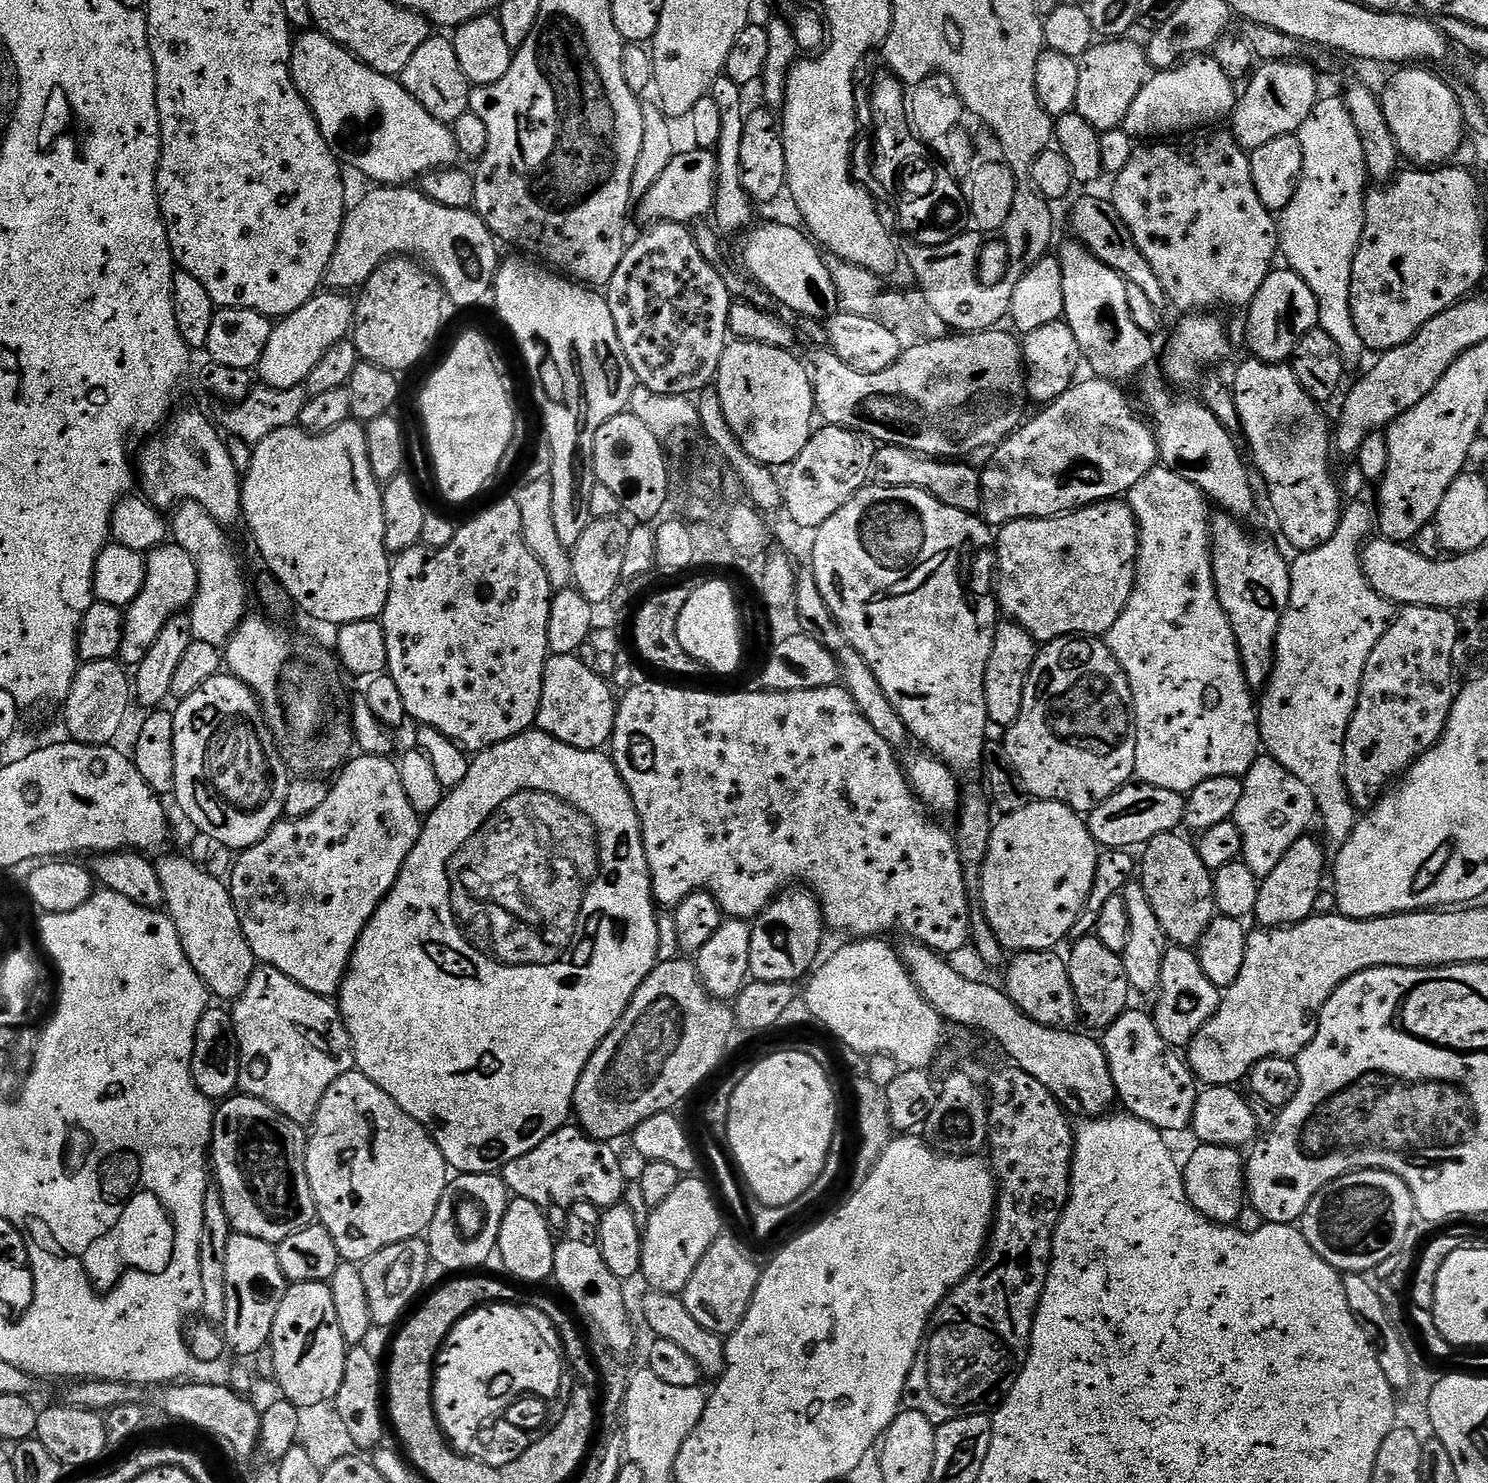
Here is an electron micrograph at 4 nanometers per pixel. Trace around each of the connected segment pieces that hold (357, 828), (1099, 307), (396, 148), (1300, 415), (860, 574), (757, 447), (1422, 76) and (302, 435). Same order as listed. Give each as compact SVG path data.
M353 755L340 769L335 780L336 785L333 783L328 789L326 802L322 802L322 806L318 806L314 814L297 820L281 819L257 844L243 849L237 855L240 857L232 868L232 880L230 879L234 910L238 910L238 922L242 922L242 934L246 934L246 942L250 942L250 950L256 955L257 961L260 964L268 964L274 970L282 970L282 974L286 974L286 978L294 978L298 986L329 998L339 993L340 983L344 981L344 973L348 971L348 961L352 959L352 951L356 949L358 938L368 925L368 919L376 913L380 903L387 898L388 891L396 885L398 874L410 850L414 850L422 827L422 818L414 810L414 806L410 806L410 800L406 798L406 792L402 790L402 778L398 778L396 764L389 757Z
M1068 238L1068 241L1058 251L1058 259L1062 268L1062 302L1064 303L1064 323L1074 330L1074 338L1078 338L1080 354L1085 365L1093 368L1095 375L1101 380L1125 382L1132 380L1139 372L1144 372L1152 363L1157 363L1158 348L1152 345L1153 337L1147 332L1138 330L1134 318L1130 318L1130 306L1126 303L1126 286L1128 285L1120 275L1110 266L1098 262L1090 250L1081 246L1080 241Z
M304 30L292 41L292 81L308 104L320 127L326 146L341 165L361 172L368 180L380 186L408 186L419 181L426 172L455 165L458 160L452 129L438 122L400 83L399 79L378 74L370 66L360 63L341 44L334 42L319 30Z
M1247 358L1236 368L1230 379L1232 401L1238 406L1240 432L1252 451L1251 460L1263 474L1268 487L1267 507L1272 507L1276 515L1276 524L1280 532L1300 552L1309 552L1312 548L1322 546L1334 534L1340 521L1342 499L1340 488L1332 477L1332 464L1328 459L1334 456L1334 432L1330 420L1320 413L1321 405L1302 390L1298 378L1294 378L1291 363L1271 364L1265 360Z
M865 486L865 487L863 487L863 488L861 488L861 489L860 489L860 491L858 491L858 492L856 492L856 493L855 493L855 494L854 494L854 495L853 495L853 496L852 496L852 497L851 497L851 498L850 498L850 500L849 500L849 501L848 501L848 502L846 502L846 504L845 504L845 505L844 505L844 506L842 506L842 508L841 508L841 509L840 509L840 510L838 510L838 512L837 512L837 513L836 513L836 514L831 514L831 516L830 516L830 518L827 518L827 520L826 520L826 522L824 522L824 523L823 523L823 524L822 524L822 525L821 525L821 526L820 526L820 528L818 528L818 529L816 529L816 530L815 530L815 532L814 532L814 535L813 535L813 536L812 536L812 537L814 537L814 538L813 538L813 540L812 540L812 564L810 564L810 571L812 571L812 573L813 573L813 574L814 574L814 578L815 578L815 579L816 579L816 581L817 581L817 582L818 582L818 590L822 590L822 598L823 598L823 599L824 599L824 601L825 601L825 602L826 602L826 606L827 606L827 607L828 607L828 608L829 608L829 610L830 610L830 611L831 611L831 612L832 612L832 617L834 617L834 618L835 618L835 620L836 620L836 621L837 621L837 622L838 622L838 626L839 626L839 627L840 627L840 628L841 628L841 629L842 629L842 630L843 630L843 632L844 632L844 633L845 633L845 634L846 634L846 638L847 638L847 639L848 639L848 641L849 641L849 642L850 642L850 646L854 646L854 650L858 650L858 654L862 654L862 658L866 658L866 666L870 666L870 670L874 670L874 678L878 678L878 682L882 682L882 690L886 690L886 698L890 698L890 706L894 706L894 710L898 710L898 718L902 718L902 722L903 722L903 723L904 723L904 725L905 725L905 726L906 726L906 730L907 730L907 731L908 731L908 735L909 735L909 737L911 737L911 739L912 739L912 740L913 740L913 741L914 741L914 740L915 740L915 739L916 739L916 740L917 740L917 742L918 742L918 743L920 743L920 744L921 744L921 746L922 746L922 747L924 747L924 748L921 748L921 749L924 749L924 750L927 750L927 751L928 751L928 752L929 752L929 753L931 753L931 755L933 755L933 756L935 756L935 757L936 757L936 759L937 759L937 760L940 760L940 761L942 761L942 763L943 763L943 764L944 764L944 765L945 765L945 766L946 766L946 767L947 767L947 768L951 768L951 769L952 769L952 771L953 771L953 772L955 772L955 773L957 773L957 774L963 774L963 772L972 772L972 771L974 771L974 770L975 770L975 768L976 768L976 771L977 771L977 769L979 769L979 768L980 768L980 767L981 767L981 764L982 764L982 761L983 761L983 758L984 758L984 745L985 745L985 743L986 743L986 741L987 741L987 740L988 740L988 739L989 739L989 736L990 736L990 733L988 733L988 732L987 732L987 728L990 728L990 721L989 721L989 718L988 718L988 711L987 711L987 710L986 710L986 690L985 690L985 689L984 689L984 679L985 679L985 678L986 678L986 662L987 662L987 661L988 661L988 659L989 659L989 658L990 658L990 650L991 650L991 649L992 649L992 639L993 639L993 638L994 638L994 634L995 634L995 633L996 633L996 626L997 626L997 623L998 623L998 605L997 605L997 603L996 603L996 597L995 597L995 595L993 595L993 592L994 592L994 577L995 577L995 576L996 576L996 575L997 575L997 572L998 572L998 569L997 569L997 566L996 566L996 553L995 553L995 551L994 551L994 532L993 532L993 529L992 529L992 528L991 528L991 527L989 527L989 525L988 525L988 524L987 524L987 523L985 523L985 521L984 521L984 520L983 520L983 519L981 519L981 517L980 517L980 516L979 516L979 515L976 515L976 514L973 514L973 513L971 513L971 512L963 512L963 511L962 511L962 510L954 510L954 506L946 506L946 505L945 505L945 504L943 504L943 503L942 503L942 502L938 502L938 498L934 498L934 497L933 497L933 496L932 496L932 495L931 495L931 494L930 494L930 493L928 493L928 492L926 492L926 491L924 491L924 489L923 489L923 488L882 488L882 487L879 487L879 486Z
M732 342L729 343L728 347L724 349L724 353L722 354L722 358L720 359L720 365L718 366L718 370L716 371L716 378L714 381L714 390L718 394L718 398L722 402L722 410L726 414L726 422L730 426L730 430L734 430L734 434L738 438L738 442L742 442L742 446L746 450L746 454L750 454L750 458L754 458L758 462L762 462L763 464L767 464L769 466L777 466L776 464L783 464L783 466L788 466L792 464L794 460L798 458L800 453L803 450L803 447L806 446L807 440L812 436L814 431L814 424L812 424L812 416L814 420L814 413L816 412L816 398L812 395L812 378L807 367L804 368L800 365L800 360L796 356L791 356L793 353L786 348L775 348L774 346L766 346L765 344L750 344L747 342Z
M1404 66L1388 85L1380 96L1380 104L1384 108L1384 117L1390 128L1390 134L1394 136L1394 142L1400 148L1401 157L1405 161L1413 160L1416 166L1440 166L1459 153L1465 143L1466 129L1464 126L1464 108L1458 102L1458 98L1452 95L1449 81L1442 77L1427 72L1424 66Z
M355 419L346 421L342 426L334 426L326 434L310 434L299 426L275 430L257 442L252 450L250 464L242 476L240 485L240 510L243 523L248 523L248 532L264 559L267 571L290 594L293 605L300 608L308 616L321 620L324 624L349 624L350 622L362 622L363 620L375 620L383 617L386 598L390 590L390 574L392 573L392 560L388 547L384 545L386 534L386 522L384 521L384 494L381 481L376 479L374 470L370 470L370 458L366 450L365 425Z

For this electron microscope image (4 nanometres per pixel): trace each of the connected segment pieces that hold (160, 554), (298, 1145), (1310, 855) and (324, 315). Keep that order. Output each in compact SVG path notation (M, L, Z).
M165 542L147 553L146 582L142 582L142 594L138 594L138 598L134 598L134 602L124 612L122 646L118 659L125 666L140 665L142 658L150 654L158 634L162 634L162 626L166 626L170 618L193 607L192 599L202 585L202 572L197 557L187 547L184 549L182 545L172 543Z
M233 1094L215 1109L212 1118L210 1168L214 1173L215 1187L236 1232L277 1245L281 1240L290 1238L290 1234L298 1234L298 1230L314 1223L317 1219L316 1203L306 1174L308 1138L309 1133L301 1125L286 1119L278 1110L274 1110L274 1106L259 1100L257 1096Z
M1312 834L1298 838L1269 876L1260 880L1260 893L1254 913L1257 925L1275 928L1297 924L1307 920L1317 911L1316 899L1320 896L1320 883L1326 880L1326 868L1324 872L1326 848L1319 839L1317 840Z
M325 291L313 296L306 306L275 321L270 342L266 342L266 350L262 350L258 365L261 385L274 390L290 390L301 387L307 381L310 370L314 370L314 366L322 360L322 354L349 335L354 304L344 296L347 295Z

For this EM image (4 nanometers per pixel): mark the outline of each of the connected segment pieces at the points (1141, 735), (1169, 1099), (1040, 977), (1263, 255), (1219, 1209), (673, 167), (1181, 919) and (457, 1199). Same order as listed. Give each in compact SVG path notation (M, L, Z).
M1157 466L1148 471L1126 493L1126 503L1131 508L1136 519L1136 525L1139 528L1138 547L1136 549L1136 581L1118 622L1114 622L1114 626L1110 626L1110 630L1106 634L1106 643L1130 682L1132 715L1136 726L1135 779L1142 784L1162 786L1162 790L1174 790L1187 794L1194 790L1194 786L1202 786L1202 782L1206 782L1206 778L1222 778L1223 776L1243 778L1254 766L1256 758L1262 752L1260 721L1258 719L1258 708L1254 703L1253 689L1248 687L1244 677L1244 666L1240 663L1240 647L1236 644L1236 635L1218 602L1218 594L1214 586L1210 511L1208 512L1204 506L1204 504L1206 505L1206 497L1195 484L1192 484L1186 478L1182 478L1174 470Z
M1135 1006L1129 1007L1111 1026L1103 1029L1102 1043L1116 1095L1119 1103L1128 1107L1127 1115L1137 1116L1165 1134L1187 1133L1194 1118L1198 1081L1185 1057L1158 1034L1155 1019Z
M1049 950L1047 952L1018 952L1007 961L1006 971L1003 973L1004 981L1002 987L1007 992L1009 998L1018 1006L1022 1014L1026 1014L1034 1022L1038 1022L1047 1028L1063 1028L1065 1030L1073 1027L1072 1023L1077 1023L1078 1013L1076 1011L1076 999L1070 986L1070 974L1068 973L1068 962L1063 955L1059 956L1059 951Z
M1204 130L1199 134L1189 135L1187 138L1177 139L1175 142L1148 142L1143 146L1137 146L1130 162L1126 162L1126 170L1115 173L1116 185L1112 188L1110 203L1116 209L1116 213L1126 222L1130 234L1134 234L1134 242L1138 242L1138 250L1150 262L1154 274L1158 274L1158 282L1162 282L1165 294L1168 295L1168 303L1173 309L1181 308L1184 314L1196 314L1201 310L1212 310L1215 304L1225 304L1228 308L1240 308L1251 304L1254 294L1266 282L1268 273L1273 271L1272 259L1277 259L1280 247L1280 229L1278 220L1273 213L1262 206L1262 198L1258 198L1258 190L1254 190L1252 181L1252 161L1249 153L1238 146L1236 139L1232 137L1231 131L1216 132L1220 130Z
M1200 1144L1182 1168L1188 1200L1208 1220L1216 1224L1235 1225L1246 1212L1246 1160L1241 1149Z
M693 147L691 151L681 151L673 156L670 166L662 170L662 178L658 178L654 186L650 186L647 194L638 201L644 222L669 220L671 224L688 226L691 225L691 220L713 211L716 202L716 153L698 147Z
M1179 831L1158 834L1158 838L1150 838L1150 842L1143 845L1144 857L1139 857L1138 860L1138 883L1146 890L1146 898L1150 906L1154 906L1154 914L1158 914L1158 922L1162 922L1162 930L1167 934L1169 941L1178 948L1195 949L1210 922L1218 915L1212 881L1214 872L1206 866L1206 862L1202 862L1196 852L1195 843L1180 835Z
M459 1173L449 1179L448 1186L443 1191L442 1200L438 1204L438 1210L435 1211L434 1221L426 1233L431 1261L452 1272L450 1274L454 1274L477 1269L474 1267L482 1265L491 1254L493 1257L509 1199L510 1193L503 1177L497 1173Z

